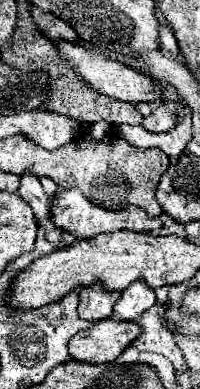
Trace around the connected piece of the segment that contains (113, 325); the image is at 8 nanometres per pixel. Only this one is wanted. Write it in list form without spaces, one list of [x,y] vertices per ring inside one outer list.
[[[114,319],[96,321],[90,329],[80,331],[70,339],[68,353],[80,363],[112,363],[138,335],[140,327],[136,323]]]

